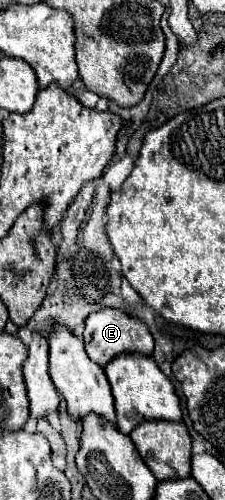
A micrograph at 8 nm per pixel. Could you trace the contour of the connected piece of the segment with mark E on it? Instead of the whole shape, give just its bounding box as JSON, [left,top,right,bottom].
[85,310,153,366]

